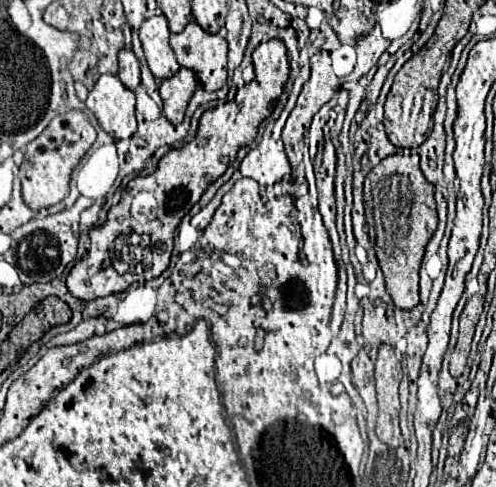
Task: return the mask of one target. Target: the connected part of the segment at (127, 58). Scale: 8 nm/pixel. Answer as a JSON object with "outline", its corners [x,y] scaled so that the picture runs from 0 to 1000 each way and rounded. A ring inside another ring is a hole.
{"outline":[[[248,97],[240,105],[240,150],[236,154],[260,183],[272,183],[280,175],[280,166],[284,166],[280,121],[272,117],[264,97]]]}

